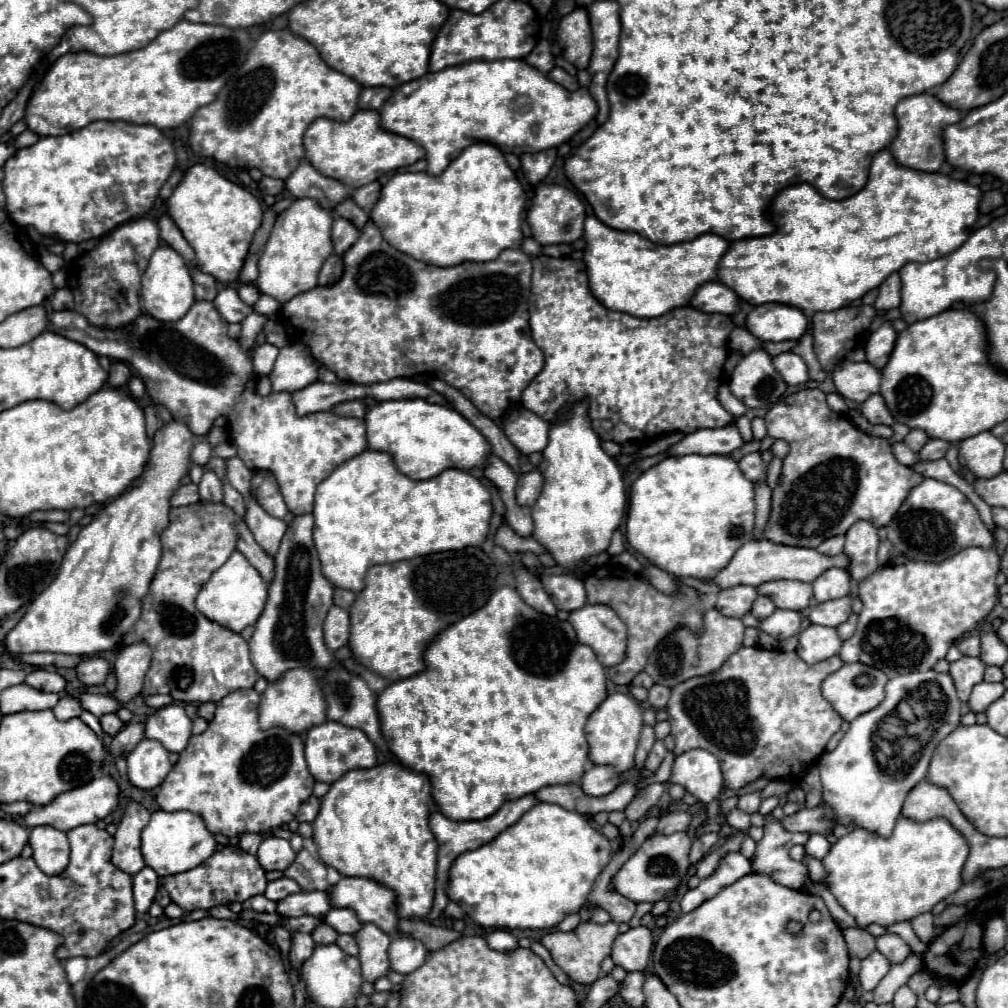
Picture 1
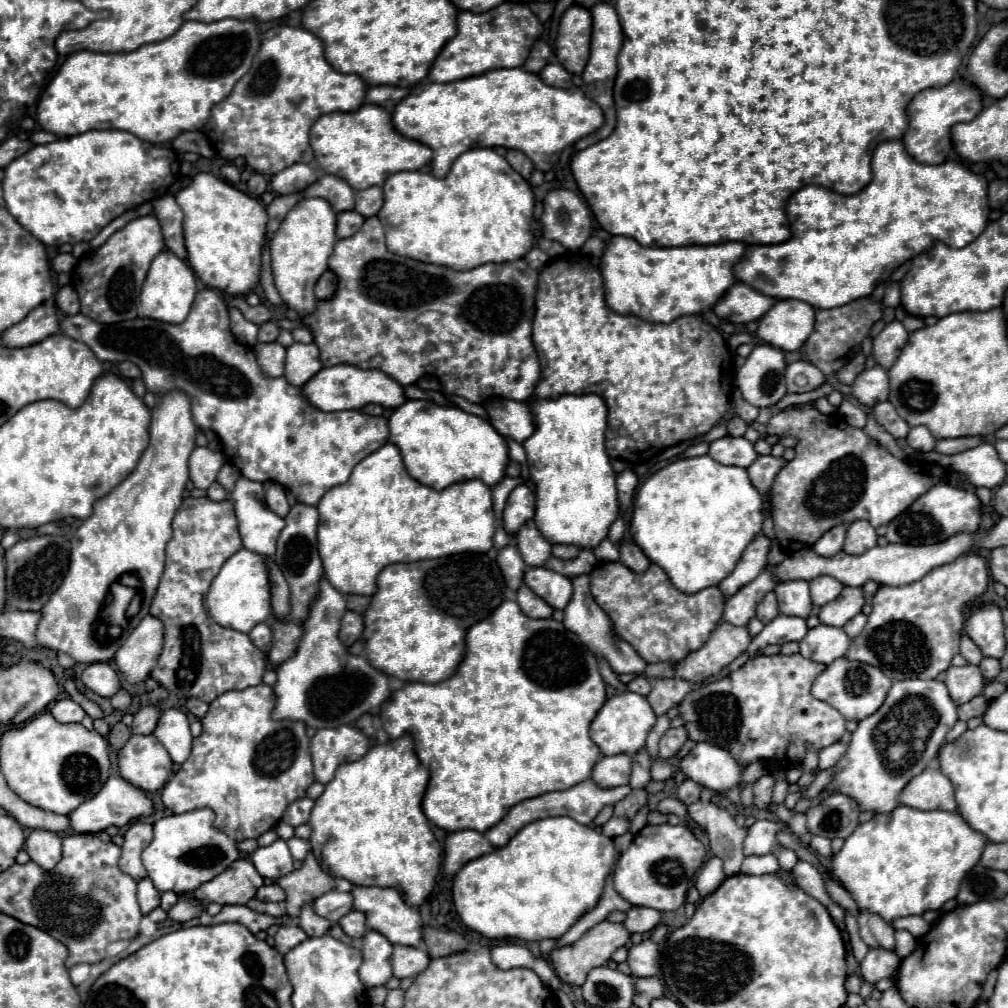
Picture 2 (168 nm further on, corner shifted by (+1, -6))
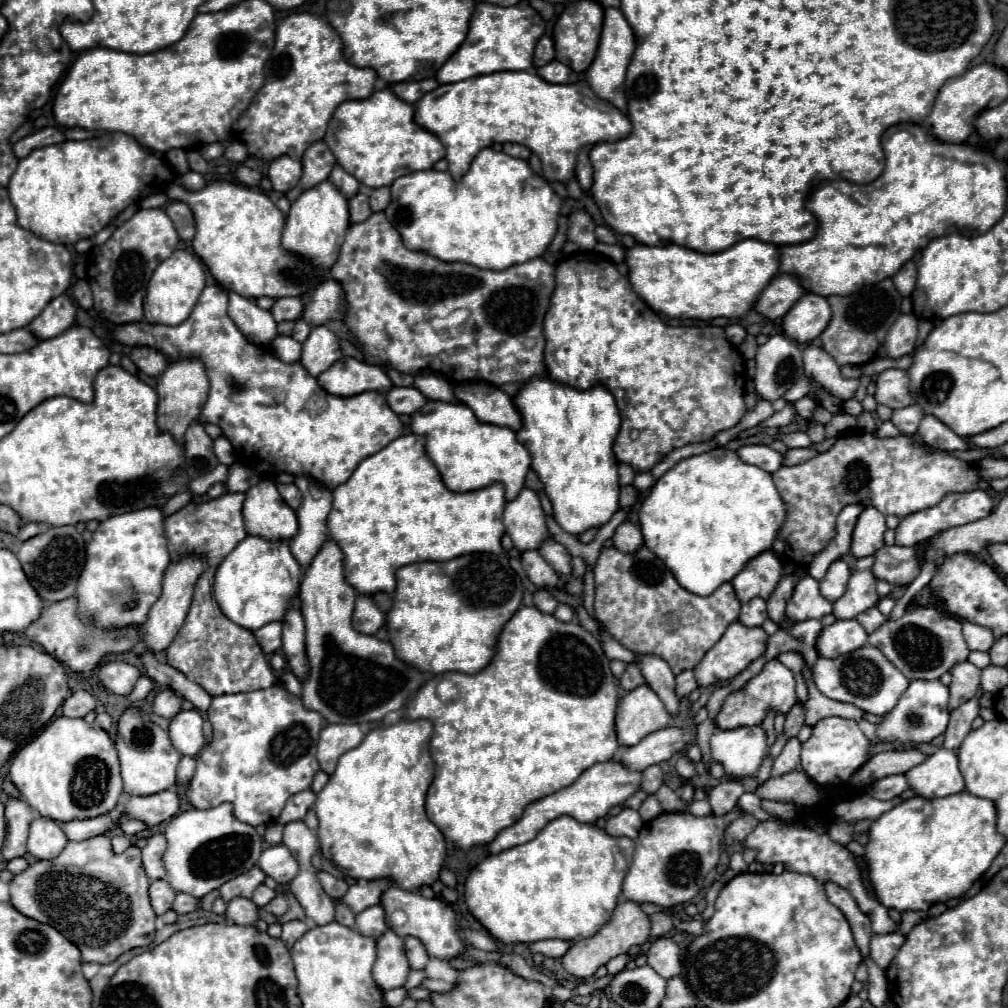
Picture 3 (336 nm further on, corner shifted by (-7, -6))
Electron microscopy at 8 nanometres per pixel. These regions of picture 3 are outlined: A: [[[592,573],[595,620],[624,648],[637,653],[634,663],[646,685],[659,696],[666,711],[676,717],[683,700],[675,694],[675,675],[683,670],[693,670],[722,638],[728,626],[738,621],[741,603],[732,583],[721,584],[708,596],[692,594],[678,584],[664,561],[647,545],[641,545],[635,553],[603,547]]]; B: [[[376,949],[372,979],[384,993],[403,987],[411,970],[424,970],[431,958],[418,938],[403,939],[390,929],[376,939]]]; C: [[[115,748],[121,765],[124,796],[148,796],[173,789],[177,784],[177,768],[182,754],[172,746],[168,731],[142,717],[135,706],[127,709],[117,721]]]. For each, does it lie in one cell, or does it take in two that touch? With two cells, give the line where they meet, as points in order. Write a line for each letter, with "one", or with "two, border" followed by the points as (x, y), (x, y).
A: two, border (637, 655), (642, 653), (658, 655), (669, 665), (674, 675)
B: two, border (404, 939), (405, 956), (411, 969)
C: one

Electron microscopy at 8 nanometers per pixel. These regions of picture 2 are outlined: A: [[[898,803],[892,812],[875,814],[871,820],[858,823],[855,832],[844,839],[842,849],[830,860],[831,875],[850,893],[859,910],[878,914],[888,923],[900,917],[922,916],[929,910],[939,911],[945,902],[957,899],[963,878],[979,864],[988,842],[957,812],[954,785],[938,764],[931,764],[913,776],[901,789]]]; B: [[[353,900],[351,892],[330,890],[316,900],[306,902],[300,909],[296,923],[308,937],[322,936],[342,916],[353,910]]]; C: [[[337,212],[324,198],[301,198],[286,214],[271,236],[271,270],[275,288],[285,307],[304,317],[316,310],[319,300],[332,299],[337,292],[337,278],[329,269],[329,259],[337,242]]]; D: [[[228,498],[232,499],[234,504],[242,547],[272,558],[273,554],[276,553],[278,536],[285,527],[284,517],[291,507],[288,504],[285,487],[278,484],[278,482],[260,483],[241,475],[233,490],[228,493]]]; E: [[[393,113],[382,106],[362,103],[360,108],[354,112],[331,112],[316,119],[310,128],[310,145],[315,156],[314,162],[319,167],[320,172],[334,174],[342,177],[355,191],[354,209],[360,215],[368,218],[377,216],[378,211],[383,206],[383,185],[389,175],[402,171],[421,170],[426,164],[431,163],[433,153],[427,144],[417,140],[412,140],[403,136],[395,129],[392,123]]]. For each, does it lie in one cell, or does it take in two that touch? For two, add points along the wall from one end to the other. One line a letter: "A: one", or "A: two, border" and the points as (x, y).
A: two, border (899, 804), (902, 803), (918, 809), (938, 808), (956, 811)
B: two, border (313, 901), (314, 910), (333, 924)
C: two, border (328, 269), (316, 281), (314, 286), (313, 293), (318, 300)
D: two, border (263, 483), (265, 504), (283, 517)
E: two, border (382, 187), (380, 185), (372, 185), (355, 191)

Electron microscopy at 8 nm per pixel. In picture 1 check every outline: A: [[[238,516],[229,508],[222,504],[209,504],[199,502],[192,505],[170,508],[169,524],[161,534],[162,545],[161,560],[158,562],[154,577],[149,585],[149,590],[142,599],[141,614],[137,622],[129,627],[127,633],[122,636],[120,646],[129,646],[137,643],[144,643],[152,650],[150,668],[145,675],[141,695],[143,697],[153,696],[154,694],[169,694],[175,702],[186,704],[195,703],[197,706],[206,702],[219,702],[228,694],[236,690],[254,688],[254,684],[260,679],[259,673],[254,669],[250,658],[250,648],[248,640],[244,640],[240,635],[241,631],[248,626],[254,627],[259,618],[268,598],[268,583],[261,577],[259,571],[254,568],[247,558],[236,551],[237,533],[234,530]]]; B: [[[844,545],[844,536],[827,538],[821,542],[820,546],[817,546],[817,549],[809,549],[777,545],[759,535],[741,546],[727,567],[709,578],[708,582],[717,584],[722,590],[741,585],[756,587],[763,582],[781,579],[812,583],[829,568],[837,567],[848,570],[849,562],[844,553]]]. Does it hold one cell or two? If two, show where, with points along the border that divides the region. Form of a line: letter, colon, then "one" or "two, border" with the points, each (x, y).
A: two, border (235, 550), (200, 586), (194, 603), (207, 618), (239, 633)
B: two, border (815, 549), (829, 556), (844, 553)

